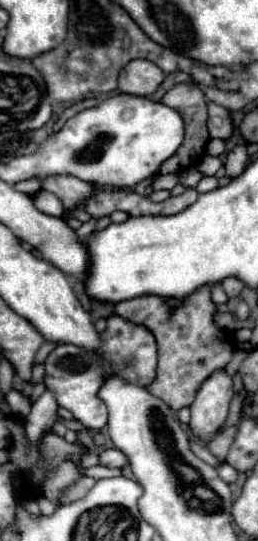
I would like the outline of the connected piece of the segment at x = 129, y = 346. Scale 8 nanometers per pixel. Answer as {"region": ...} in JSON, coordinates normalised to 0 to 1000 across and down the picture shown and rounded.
{"region":[[[453,580],[415,588],[415,606],[391,617],[391,640],[376,647],[329,647],[283,636],[229,636],[174,665],[174,710],[205,721],[236,754],[260,754],[322,787],[391,795],[415,784],[415,750],[384,736],[399,706],[430,695],[570,717],[601,706],[609,684],[609,632],[570,603],[523,603]]]}

